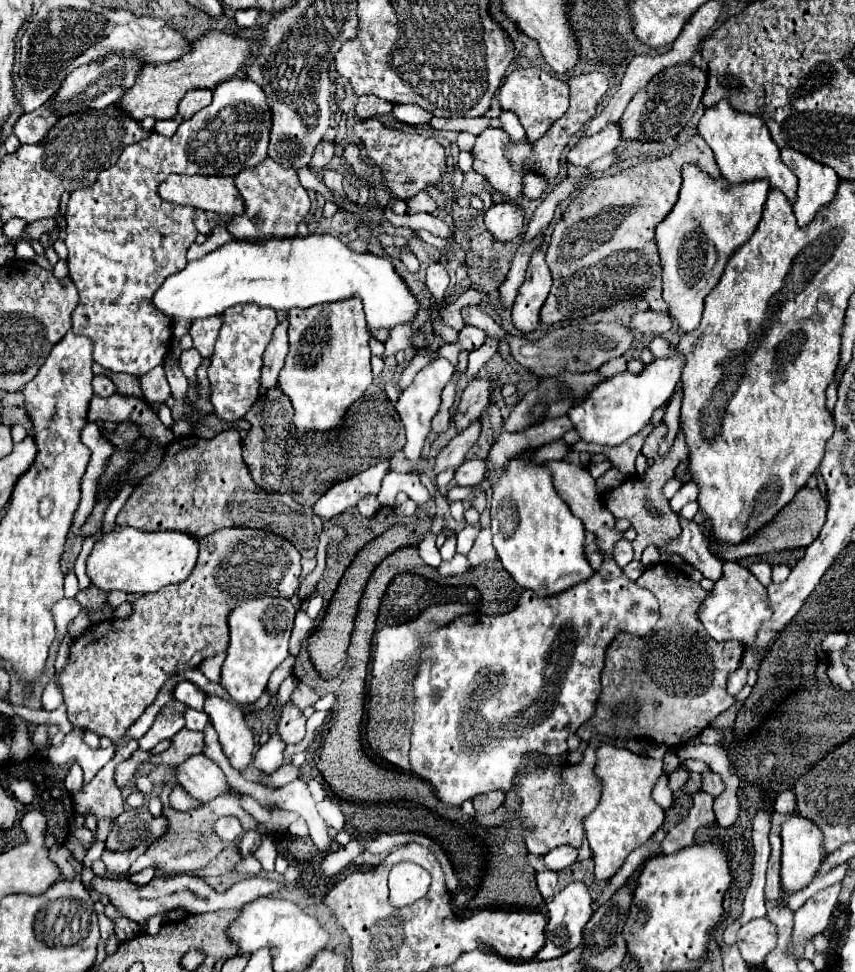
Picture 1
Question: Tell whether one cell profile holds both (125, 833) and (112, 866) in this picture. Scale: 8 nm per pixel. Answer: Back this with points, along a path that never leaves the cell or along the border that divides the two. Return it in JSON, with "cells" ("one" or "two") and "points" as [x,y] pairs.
{"cells":"two","points":[[106,847],[108,848],[108,851],[127,851],[133,849],[134,847],[138,847],[140,844],[143,844],[143,842],[149,843],[149,846]]}

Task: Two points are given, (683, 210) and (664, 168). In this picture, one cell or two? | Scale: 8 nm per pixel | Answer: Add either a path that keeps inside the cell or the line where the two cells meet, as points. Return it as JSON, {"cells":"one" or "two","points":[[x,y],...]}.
{"cells":"two","points":[[661,260],[655,238],[656,227],[669,215],[673,206],[677,203],[682,186],[682,169],[687,164],[692,164],[715,180],[722,177]]}

